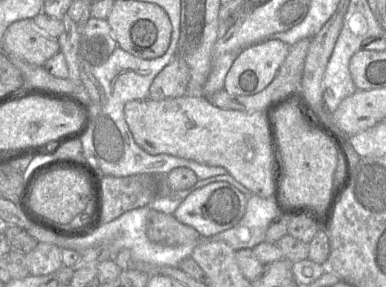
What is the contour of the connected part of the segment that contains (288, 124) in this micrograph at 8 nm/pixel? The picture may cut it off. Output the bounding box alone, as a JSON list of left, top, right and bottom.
[274,103,340,220]

